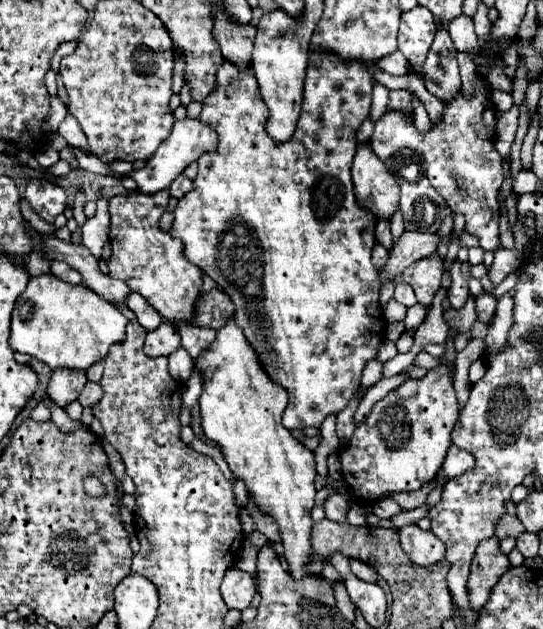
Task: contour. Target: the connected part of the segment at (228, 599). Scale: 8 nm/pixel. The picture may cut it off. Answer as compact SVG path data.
M230 568L224 574L222 586L220 586L222 598L228 608L238 608L244 610L250 606L254 594L256 594L256 582L254 576L240 570L240 568Z

